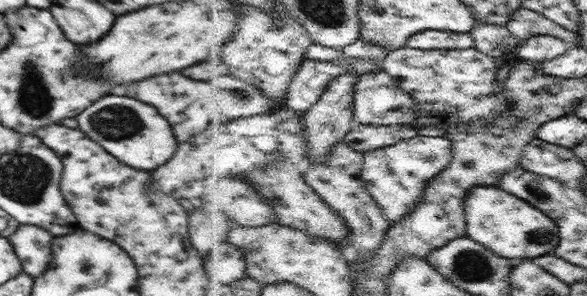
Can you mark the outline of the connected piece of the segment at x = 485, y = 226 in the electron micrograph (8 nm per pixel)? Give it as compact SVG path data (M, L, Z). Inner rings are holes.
M479 185L471 190L467 201L469 235L495 249L499 255L527 260L555 253L560 246L560 224L536 204L527 203L525 199L513 195L513 192L505 191L505 188Z

